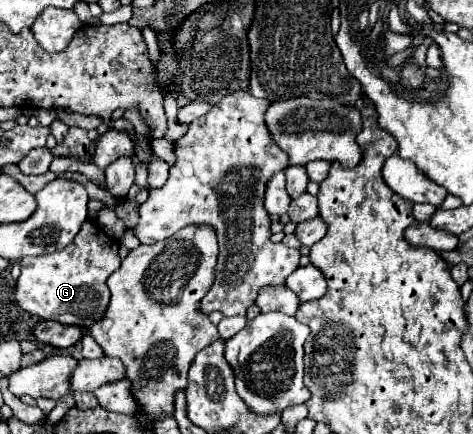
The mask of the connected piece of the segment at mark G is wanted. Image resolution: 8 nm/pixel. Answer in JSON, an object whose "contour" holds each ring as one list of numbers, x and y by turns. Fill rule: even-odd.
{"contour":[[86,220,66,250,20,260,22,274,16,284,18,306,42,320,74,324,82,330,90,330,90,326,98,322,108,308,110,290,106,280,114,270,120,268,122,260,118,256,118,248,118,240,106,236,98,224]]}

